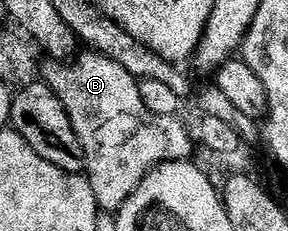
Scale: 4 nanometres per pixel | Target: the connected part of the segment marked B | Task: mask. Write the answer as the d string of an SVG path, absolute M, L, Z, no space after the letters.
M94 51L80 52L70 63L52 59L47 63L41 69L42 80L55 92L57 99L61 99L73 123L73 131L77 131L77 139L81 139L81 147L85 147L85 176L100 210L119 210L129 195L133 195L133 191L137 191L142 181L159 165L170 161L186 161L192 156L191 133L182 125L182 120L179 117L153 115L153 111L141 103L139 82L129 75L129 71L125 71L125 67L121 67L121 63L113 63L113 59Z

